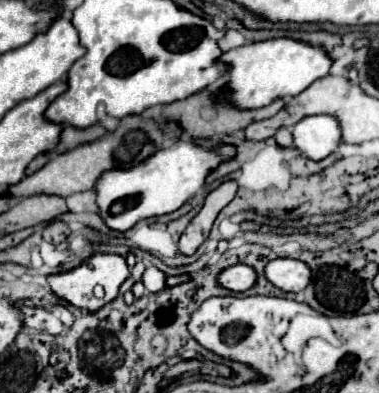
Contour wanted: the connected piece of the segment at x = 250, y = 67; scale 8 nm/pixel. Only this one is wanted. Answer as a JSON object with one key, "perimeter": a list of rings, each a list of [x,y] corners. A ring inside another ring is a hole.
{"perimeter":[[[277,37],[277,39],[267,39],[267,41],[257,41],[257,43],[247,43],[243,47],[227,51],[221,59],[229,63],[229,87],[233,87],[233,99],[237,99],[237,107],[265,107],[275,99],[283,97],[295,97],[301,91],[305,91],[311,83],[317,79],[329,75],[329,69],[333,65],[333,59],[321,45],[309,45],[305,41],[289,39],[289,37]]]}

